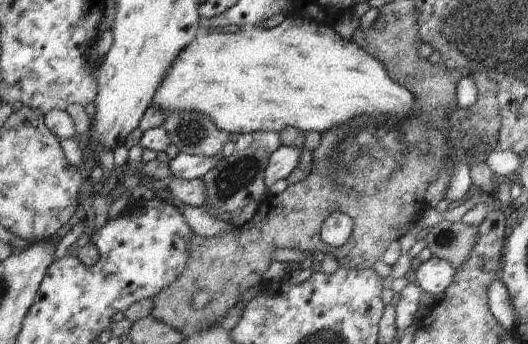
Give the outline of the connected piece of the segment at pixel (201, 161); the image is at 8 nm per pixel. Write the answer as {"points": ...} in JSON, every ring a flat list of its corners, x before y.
{"points":[[179,152,178,155,169,161,171,176,176,179,190,181,191,179,201,179,207,174,208,170,215,168,219,160,223,158,222,152,214,157,206,157,203,155,188,155]]}

